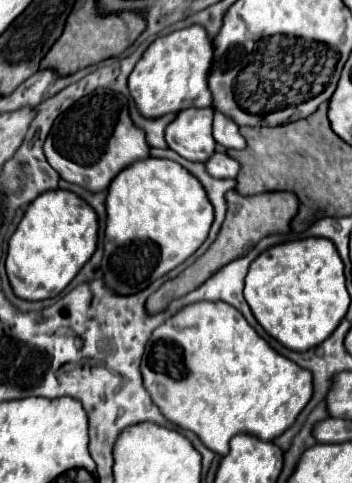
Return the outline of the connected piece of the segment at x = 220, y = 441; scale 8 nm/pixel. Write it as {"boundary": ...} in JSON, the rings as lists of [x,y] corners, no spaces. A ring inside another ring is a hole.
{"boundary":[[[197,301],[193,305],[187,305],[185,309],[177,311],[173,317],[169,317],[165,323],[161,323],[149,337],[147,345],[145,345],[145,353],[143,353],[143,359],[141,359],[141,375],[143,375],[143,385],[145,389],[149,391],[151,399],[155,401],[155,405],[161,409],[161,413],[175,425],[179,425],[181,429],[189,429],[193,431],[205,447],[209,447],[211,451],[215,451],[217,455],[227,455],[229,453],[229,439],[237,433],[249,433],[249,435],[255,435],[263,441],[273,441],[275,437],[279,437],[287,427],[293,425],[295,417],[299,415],[299,411],[307,405],[307,401],[311,399],[311,393],[313,393],[313,377],[307,369],[301,369],[297,363],[289,361],[287,357],[279,355],[263,337],[257,335],[257,331],[245,321],[245,317],[233,309],[231,305],[225,305],[225,303],[217,303],[217,301]]]}

